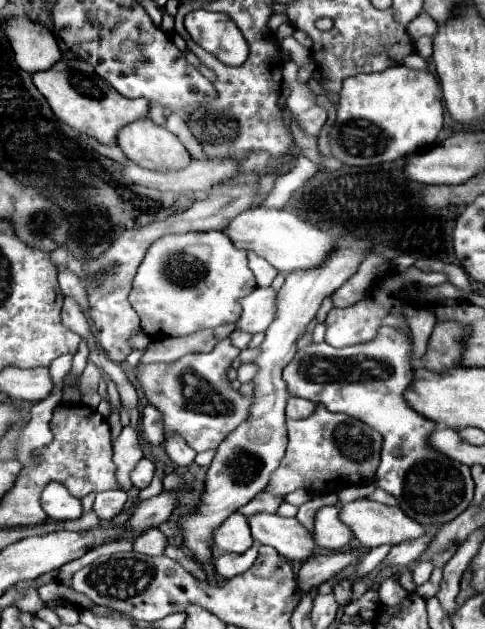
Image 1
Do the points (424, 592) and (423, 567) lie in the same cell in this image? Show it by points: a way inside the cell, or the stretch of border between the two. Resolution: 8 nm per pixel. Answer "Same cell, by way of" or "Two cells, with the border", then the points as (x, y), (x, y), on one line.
Two cells, with the border (418, 586), (425, 584), (430, 579), (433, 569), (435, 568)

